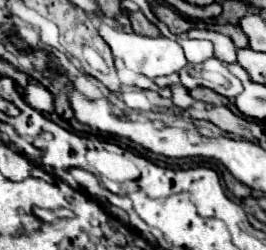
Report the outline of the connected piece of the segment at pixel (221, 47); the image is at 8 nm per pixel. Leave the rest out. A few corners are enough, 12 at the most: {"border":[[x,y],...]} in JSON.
{"border":[[190,29],[188,37],[212,41],[214,57],[236,63],[236,47],[230,37]]}

